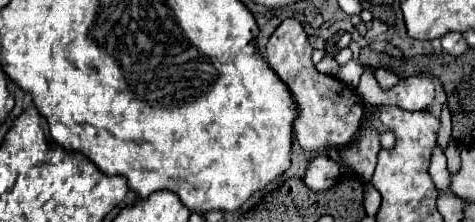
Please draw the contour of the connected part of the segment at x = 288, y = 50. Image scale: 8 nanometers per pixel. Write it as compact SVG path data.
M295 18L283 20L267 42L267 62L293 92L293 100L299 108L293 130L297 142L309 156L323 152L329 144L337 148L347 146L355 138L363 118L363 102L359 100L357 92L333 76L319 74L311 62L311 52L313 48L307 40L307 34Z

